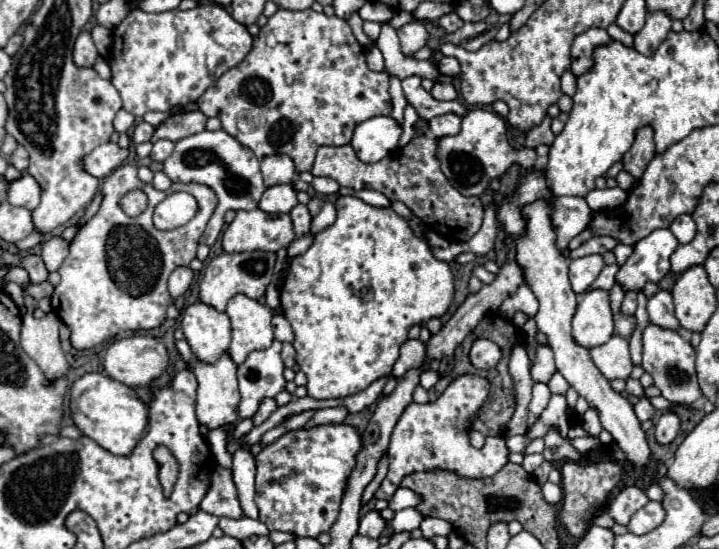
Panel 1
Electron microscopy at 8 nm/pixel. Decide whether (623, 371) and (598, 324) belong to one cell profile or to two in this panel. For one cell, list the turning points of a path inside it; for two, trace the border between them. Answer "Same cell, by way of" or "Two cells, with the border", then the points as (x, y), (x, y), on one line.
Two cells, with the border (589, 350), (593, 347), (603, 345), (603, 343), (609, 341), (609, 339), (614, 335)

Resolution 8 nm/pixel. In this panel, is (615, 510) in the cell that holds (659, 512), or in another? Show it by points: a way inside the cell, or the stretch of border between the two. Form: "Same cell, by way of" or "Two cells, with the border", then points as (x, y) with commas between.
Two cells, with the border (627, 526), (629, 524), (629, 521), (631, 520), (631, 517), (639, 509), (645, 507), (645, 505), (647, 505), (647, 503), (649, 503), (650, 500)

